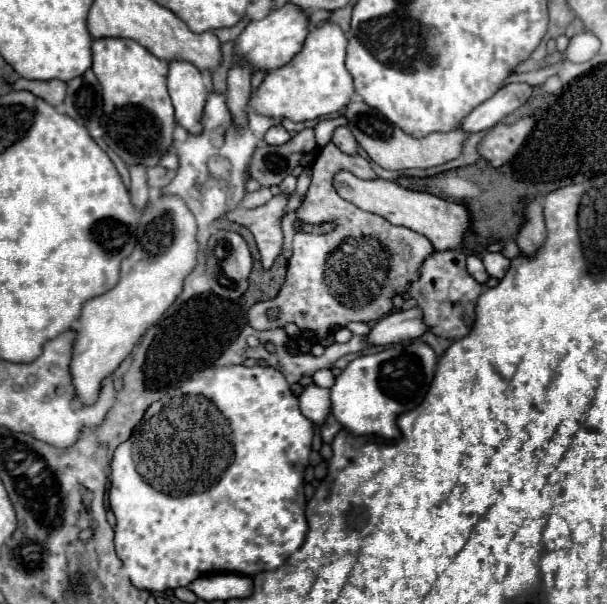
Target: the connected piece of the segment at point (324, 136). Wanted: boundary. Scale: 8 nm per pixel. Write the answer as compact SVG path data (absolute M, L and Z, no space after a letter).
M340 115L338 119L328 119L328 121L320 121L316 127L314 127L314 133L316 133L316 143L318 147L324 147L330 143L330 137L334 133L336 127L340 125L346 125L346 117Z

